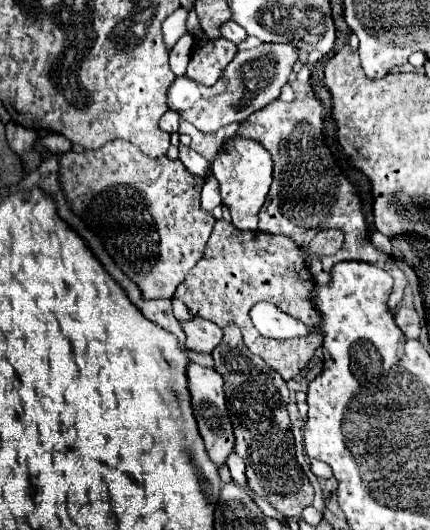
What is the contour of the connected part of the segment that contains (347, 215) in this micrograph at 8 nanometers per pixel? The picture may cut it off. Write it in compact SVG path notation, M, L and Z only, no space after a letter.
M308 96L302 100L282 102L274 100L264 110L254 112L246 122L240 124L238 138L258 140L272 156L274 162L274 186L270 186L268 198L260 210L260 230L270 234L286 234L296 244L308 244L318 226L338 228L344 232L344 246L334 256L310 256L310 270L318 284L330 282L330 272L336 262L342 260L364 260L372 262L394 278L394 288L388 300L388 308L394 310L402 300L402 292L406 288L406 276L396 266L396 260L390 254L376 250L370 242L368 226L362 214L362 200L358 190L346 178L336 158L328 150L324 142L324 106L316 96Z

